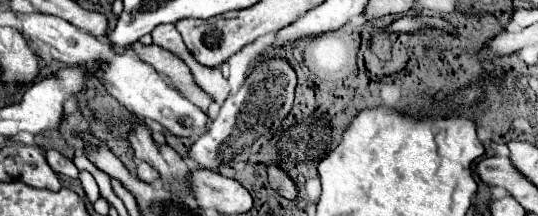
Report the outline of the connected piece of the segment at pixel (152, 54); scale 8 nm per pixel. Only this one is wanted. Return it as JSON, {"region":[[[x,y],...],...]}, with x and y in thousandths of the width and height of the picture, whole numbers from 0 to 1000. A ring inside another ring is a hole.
{"region":[[[253,199],[253,208],[242,208],[242,227],[253,245],[253,264],[260,282],[283,301],[294,338],[312,356],[316,384],[323,394],[323,412],[331,412],[338,431],[338,449],[346,449],[349,468],[368,486],[379,523],[387,523],[387,495],[398,477],[398,458],[364,394],[357,329],[331,255],[323,255],[320,236],[312,236],[297,208],[286,208],[286,199],[283,208]]]}

